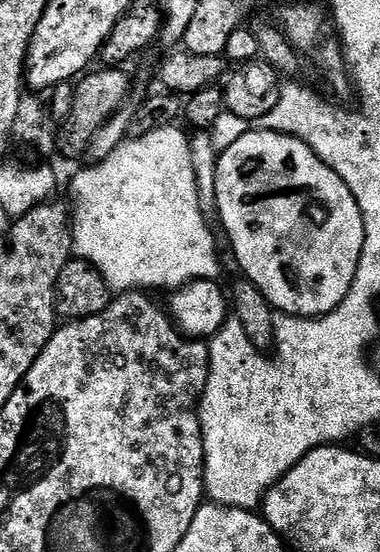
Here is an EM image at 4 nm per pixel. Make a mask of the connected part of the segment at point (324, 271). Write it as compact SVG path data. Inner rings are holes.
M267 128L249 129L242 140L237 140L230 148L226 148L219 155L218 176L216 177L216 212L218 222L224 225L224 230L228 233L228 242L232 245L232 254L236 257L236 262L240 265L240 270L245 279L256 286L258 292L265 297L273 311L294 314L300 318L318 318L322 314L329 314L331 310L336 310L342 300L346 300L346 292L350 292L350 284L354 284L358 264L362 256L364 247L364 221L362 212L342 176L334 172L327 164L316 155L302 140L298 140L289 134L279 134Z

